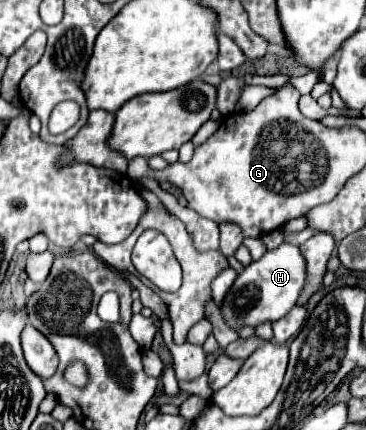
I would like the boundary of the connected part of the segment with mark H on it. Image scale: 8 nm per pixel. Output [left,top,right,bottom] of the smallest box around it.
[220,244,306,332]

